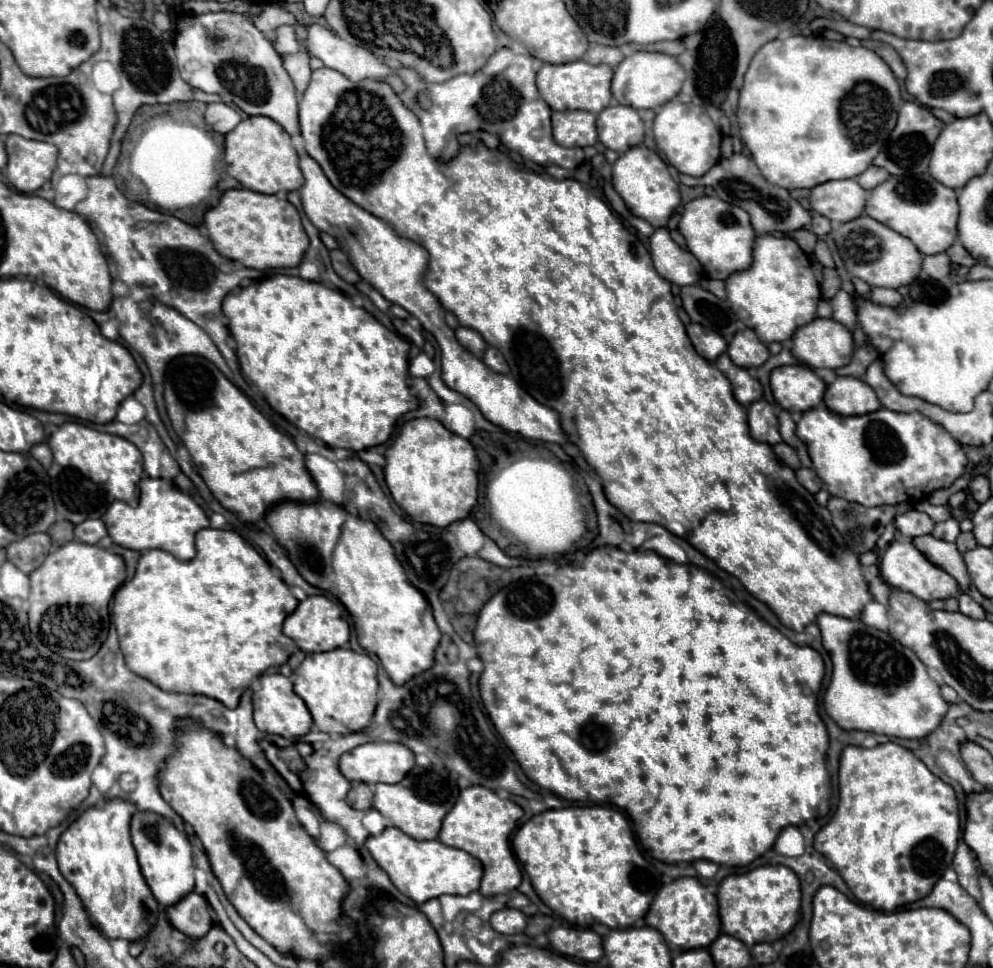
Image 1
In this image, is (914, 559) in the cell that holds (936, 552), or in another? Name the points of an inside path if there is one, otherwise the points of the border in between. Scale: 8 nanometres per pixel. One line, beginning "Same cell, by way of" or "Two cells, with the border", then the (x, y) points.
Two cells, with the border (912, 541), (914, 546), (934, 566), (942, 568), (944, 572), (947, 572), (952, 578), (956, 579), (961, 593)

